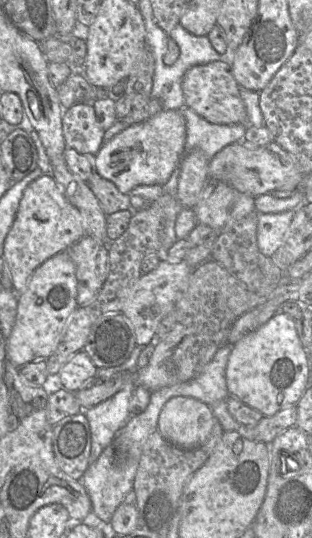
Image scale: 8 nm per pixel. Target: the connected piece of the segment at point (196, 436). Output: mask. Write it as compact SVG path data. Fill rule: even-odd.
M185 396L170 398L162 407L157 430L161 436L183 449L202 446L214 424L211 407Z

